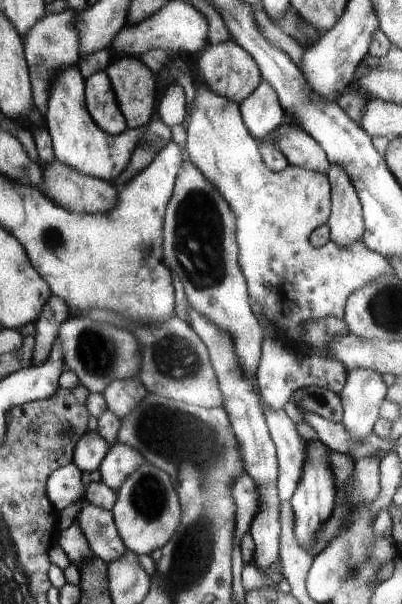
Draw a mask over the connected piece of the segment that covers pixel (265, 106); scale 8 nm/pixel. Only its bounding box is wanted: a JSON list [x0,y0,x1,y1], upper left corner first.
[240,80,287,143]

